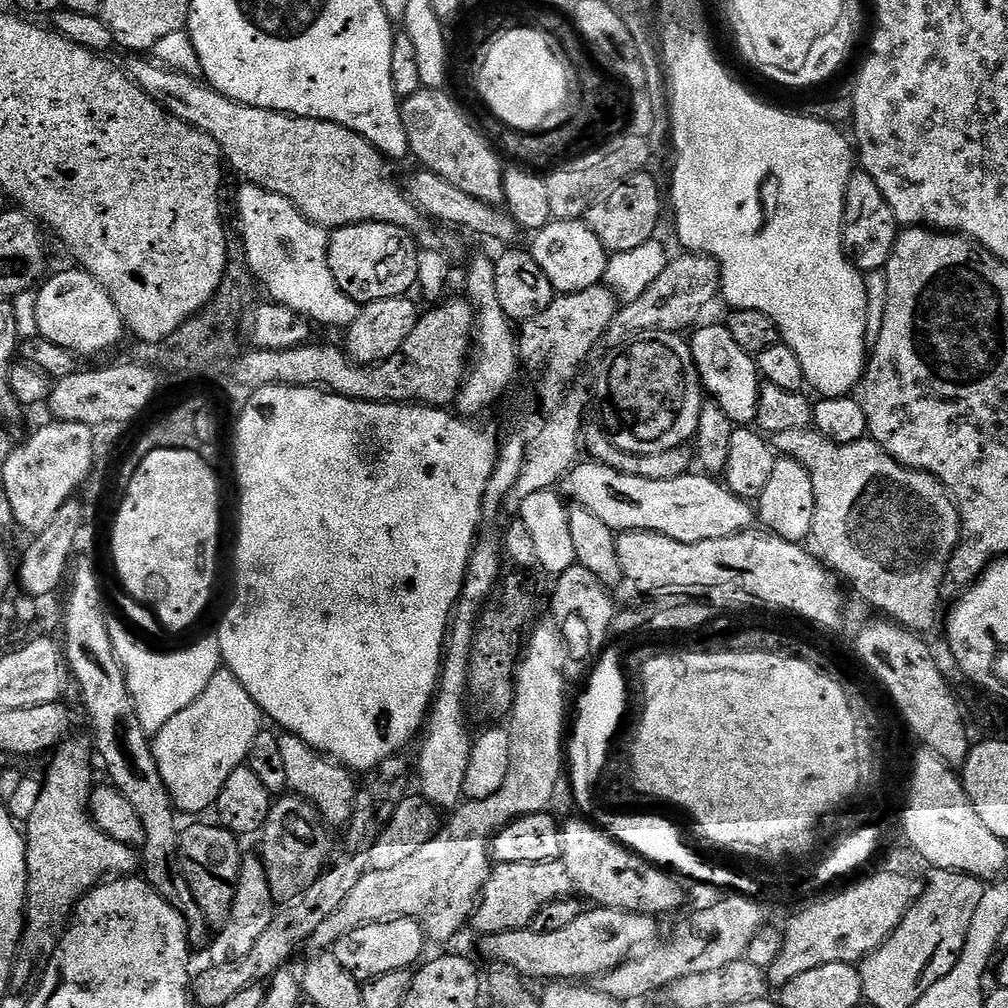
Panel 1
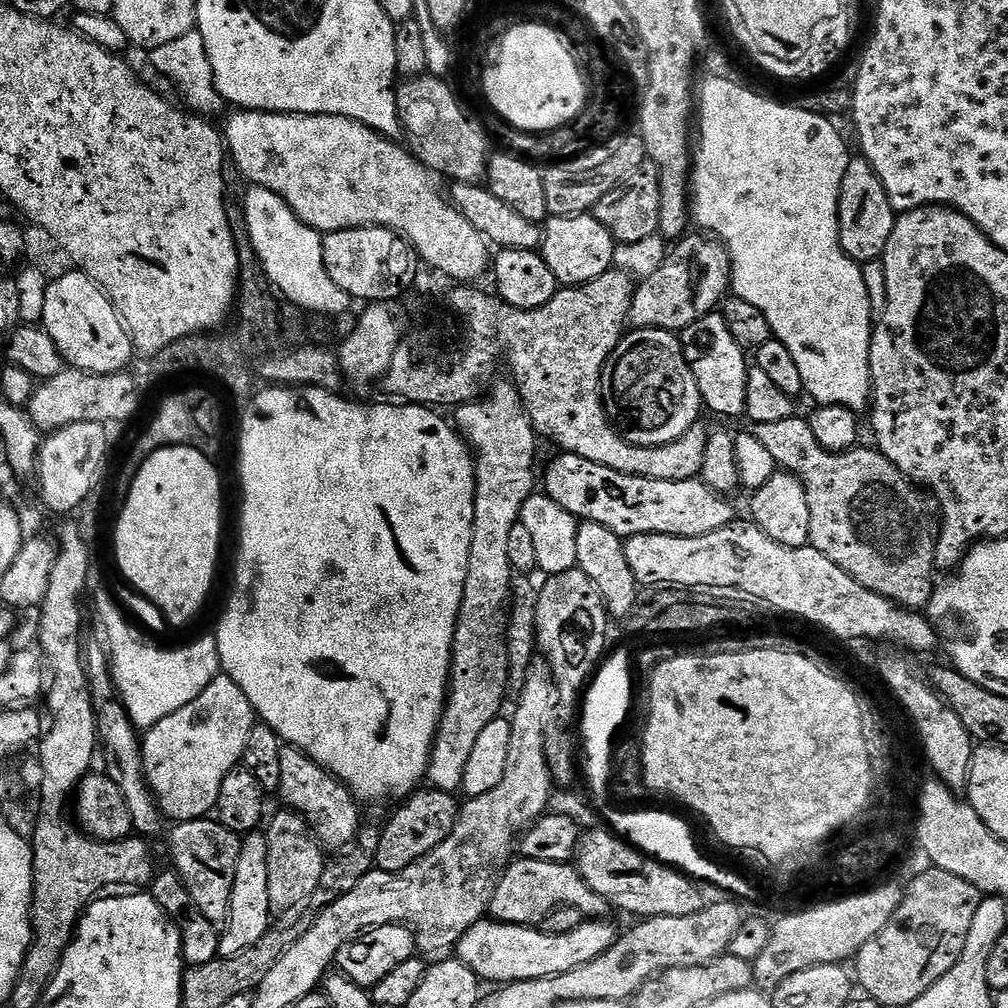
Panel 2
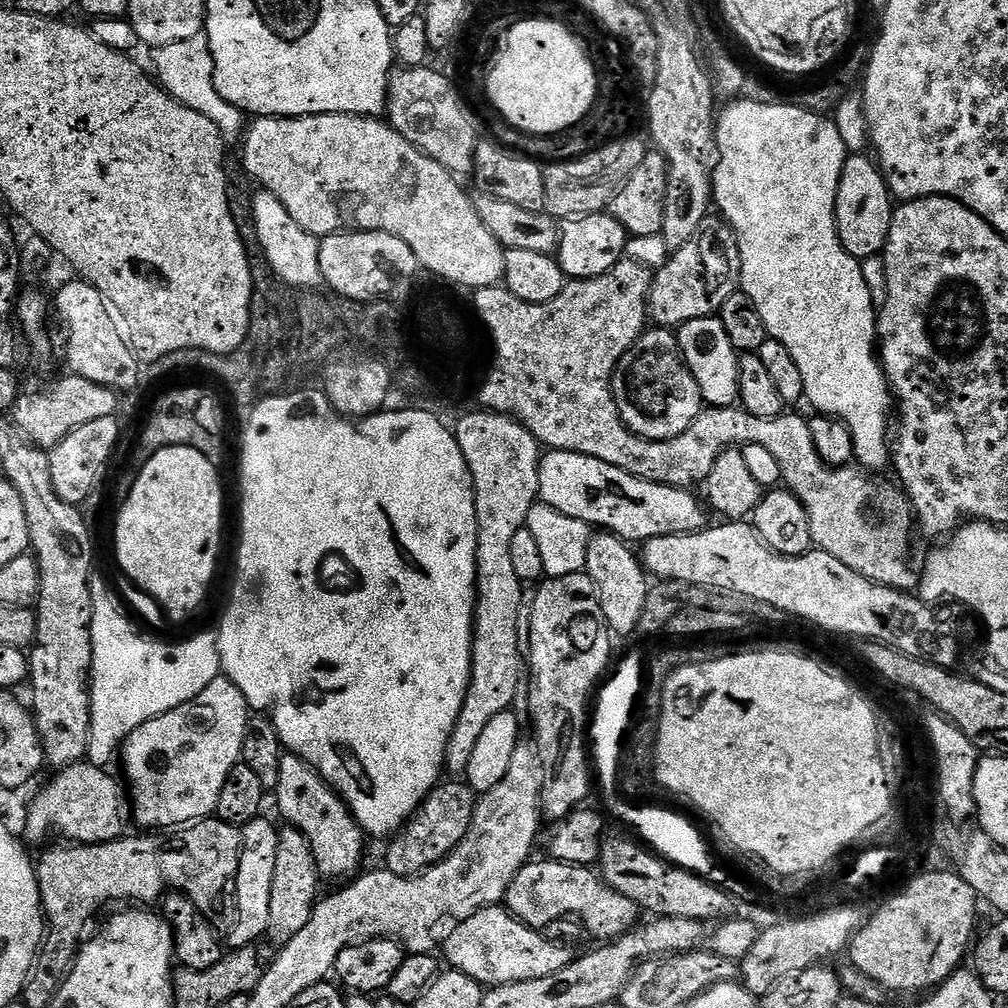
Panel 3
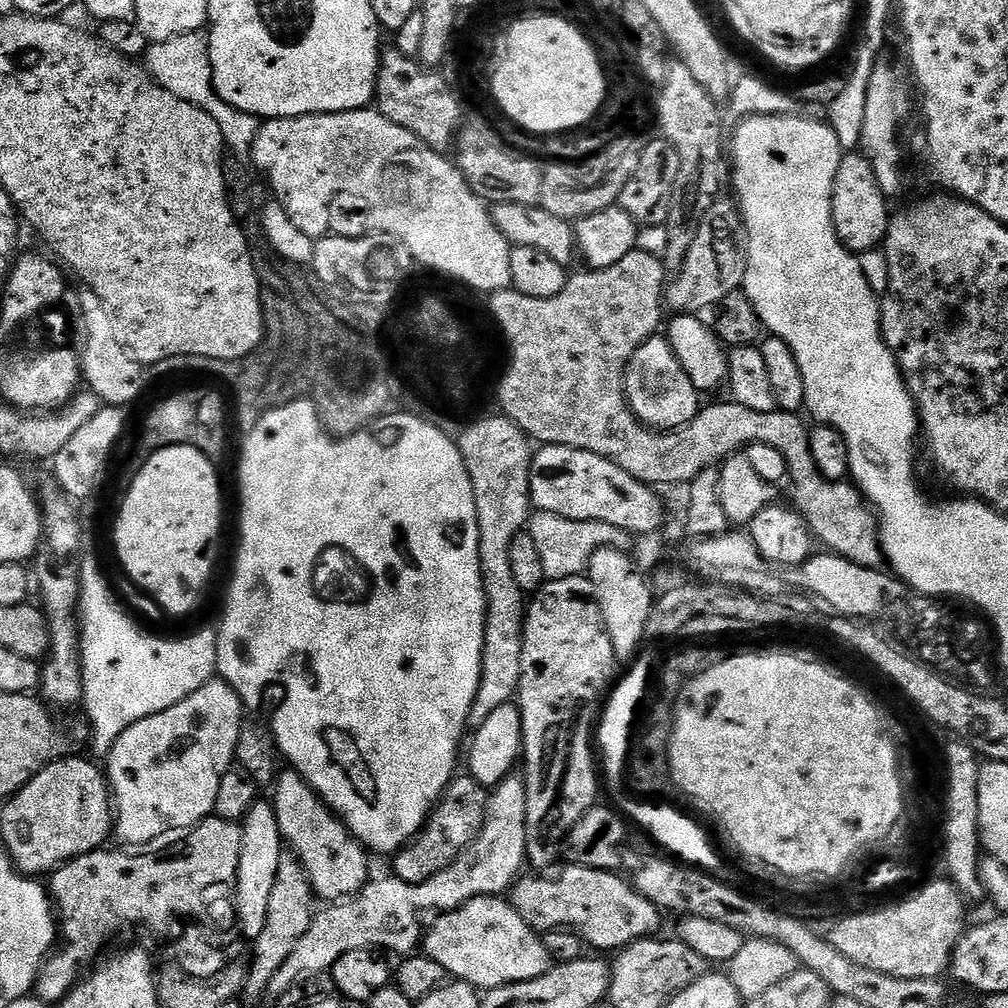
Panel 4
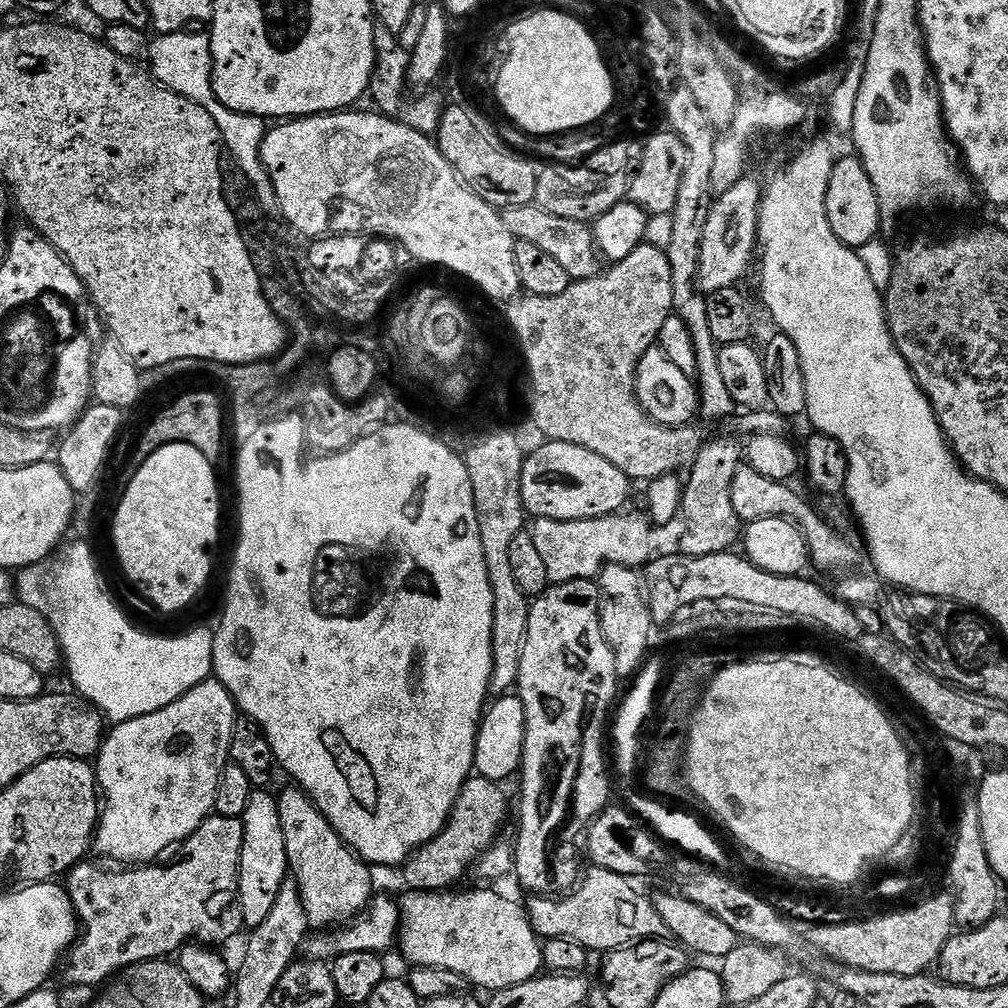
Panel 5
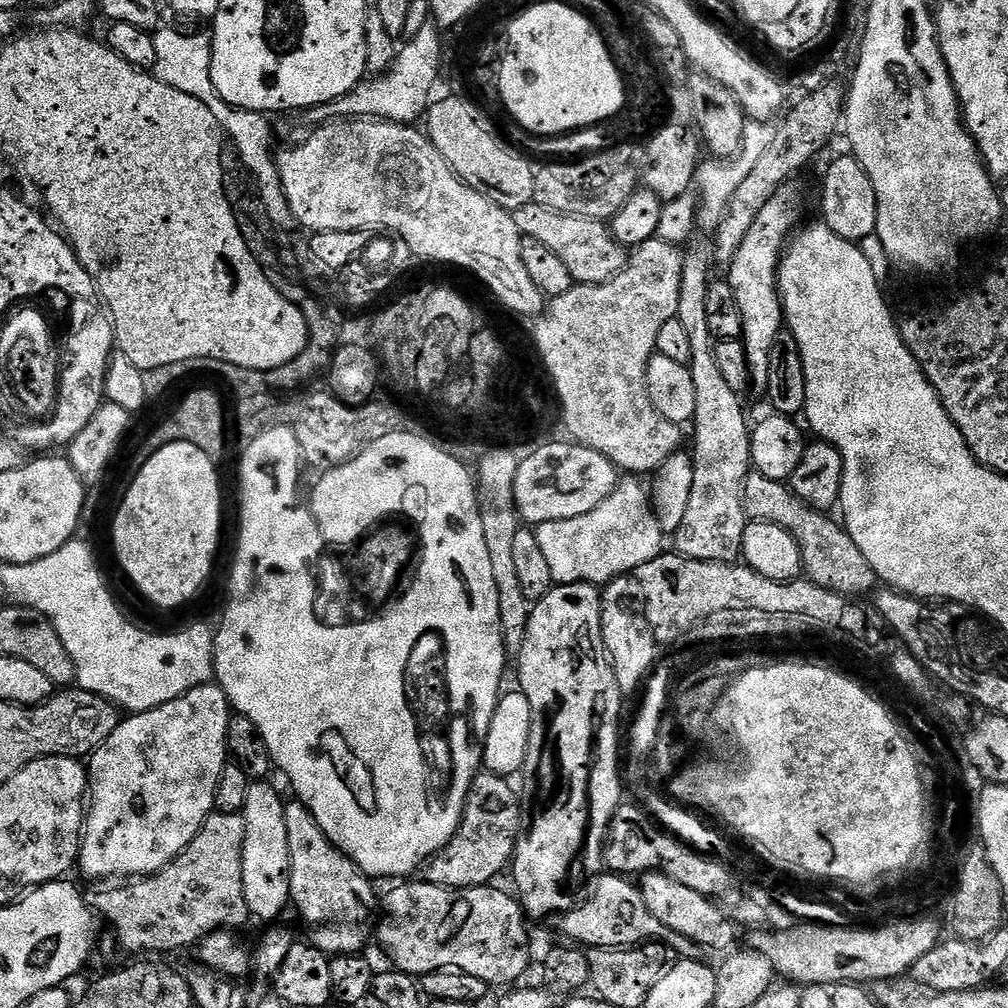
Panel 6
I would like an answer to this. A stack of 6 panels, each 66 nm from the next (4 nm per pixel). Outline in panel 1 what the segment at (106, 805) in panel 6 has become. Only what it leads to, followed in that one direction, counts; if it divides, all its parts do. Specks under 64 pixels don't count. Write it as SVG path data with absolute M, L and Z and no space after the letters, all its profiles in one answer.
M221 670L210 678L210 686L186 706L186 710L178 710L162 730L154 734L152 740L152 753L158 766L158 774L162 774L162 782L166 790L172 795L172 803L181 813L204 812L213 807L222 794L222 786L226 786L226 778L234 774L236 768L241 767L247 761L250 754L250 746L254 746L254 738L262 731L262 713L260 707L246 694L242 682L234 678L234 674L227 670Z

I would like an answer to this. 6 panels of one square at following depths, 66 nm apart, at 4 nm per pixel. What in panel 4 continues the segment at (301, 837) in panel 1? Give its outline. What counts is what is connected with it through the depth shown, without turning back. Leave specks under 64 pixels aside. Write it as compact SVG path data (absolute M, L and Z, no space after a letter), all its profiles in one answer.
M285 850L282 858L278 858L278 878L274 878L274 890L270 894L270 910L266 914L266 927L262 934L251 945L252 964L247 965L248 977L243 995L252 1000L260 1000L266 996L270 982L274 982L274 974L286 966L286 958L294 954L294 946L302 942L302 934L310 930L310 922L314 915L314 893L312 883L304 869L304 863L291 850Z

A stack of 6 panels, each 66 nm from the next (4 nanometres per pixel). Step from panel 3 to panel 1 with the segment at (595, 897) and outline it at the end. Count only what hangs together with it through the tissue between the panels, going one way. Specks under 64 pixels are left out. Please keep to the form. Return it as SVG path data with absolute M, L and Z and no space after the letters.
M560 860L550 862L510 862L496 864L472 914L471 927L480 931L481 937L497 936L499 932L519 932L533 923L547 904L571 897L574 885L570 874Z

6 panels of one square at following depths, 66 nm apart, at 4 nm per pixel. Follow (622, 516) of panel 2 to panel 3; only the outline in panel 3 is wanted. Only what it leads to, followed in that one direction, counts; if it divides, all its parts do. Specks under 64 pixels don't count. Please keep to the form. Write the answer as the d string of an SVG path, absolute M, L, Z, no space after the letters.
M545 451L540 458L538 490L539 503L566 514L566 518L578 518L593 529L610 532L625 542L643 542L663 536L685 536L688 532L701 531L706 524L706 508L701 501L701 505L696 501L695 491L643 480L634 474L626 474L626 470L618 470L618 466L610 466L598 458L590 458L577 452Z

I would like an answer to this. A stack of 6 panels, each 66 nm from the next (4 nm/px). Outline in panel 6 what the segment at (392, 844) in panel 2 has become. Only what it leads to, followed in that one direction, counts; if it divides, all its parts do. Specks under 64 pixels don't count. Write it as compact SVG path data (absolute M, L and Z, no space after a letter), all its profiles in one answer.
M487 770L474 778L470 786L468 801L462 814L462 822L454 834L454 838L437 856L432 857L422 869L425 884L437 884L443 888L482 888L493 883L492 880L500 871L507 869L516 855L516 837L522 827L522 804L512 793L507 779L501 778Z

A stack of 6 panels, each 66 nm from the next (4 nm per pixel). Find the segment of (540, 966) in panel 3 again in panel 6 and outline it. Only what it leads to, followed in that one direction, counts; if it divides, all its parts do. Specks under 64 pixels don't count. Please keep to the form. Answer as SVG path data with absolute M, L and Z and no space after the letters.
M420 878L397 884L400 885L390 889L384 896L384 913L381 916L379 913L378 927L374 932L385 954L392 959L391 967L395 971L419 978L434 970L455 968L466 974L474 974L474 978L482 978L482 982L493 989L504 990L515 985L515 980L527 970L528 928L524 925L524 909L515 895L507 896L497 886L443 888L437 884L425 884Z

